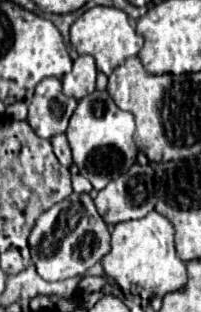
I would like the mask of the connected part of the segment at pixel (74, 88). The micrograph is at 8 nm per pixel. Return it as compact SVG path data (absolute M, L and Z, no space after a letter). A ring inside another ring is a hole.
M80 55L74 61L70 73L62 77L62 93L68 97L82 99L94 91L96 83L96 63L90 55Z

